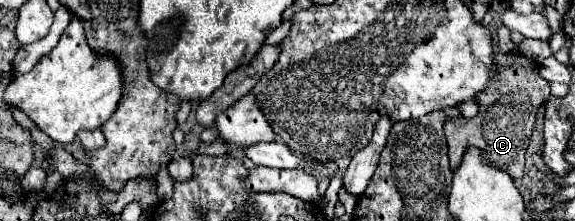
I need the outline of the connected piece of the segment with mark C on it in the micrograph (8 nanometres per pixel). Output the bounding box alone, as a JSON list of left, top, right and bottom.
[444,53,550,179]

